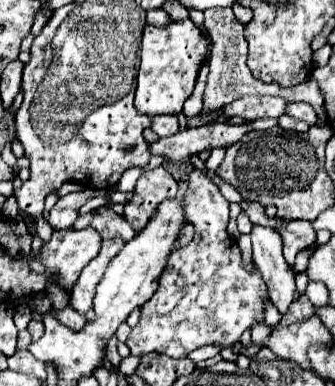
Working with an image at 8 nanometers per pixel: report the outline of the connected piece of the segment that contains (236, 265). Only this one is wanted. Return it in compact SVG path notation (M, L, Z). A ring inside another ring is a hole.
M194 169L190 173L188 191L184 195L184 215L186 221L194 225L194 237L192 243L170 253L158 291L142 305L140 321L130 331L126 341L132 355L146 355L155 351L174 359L182 359L202 345L230 347L246 329L252 327L254 321L264 321L264 297L268 287L258 271L248 273L242 267L238 245L228 239L228 233L224 233L224 226L227 226L230 218L229 206L230 202L222 197L218 185L204 171Z

